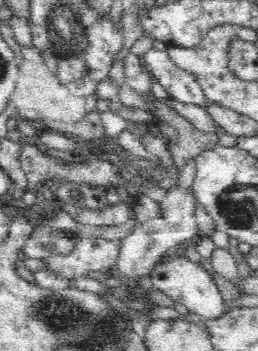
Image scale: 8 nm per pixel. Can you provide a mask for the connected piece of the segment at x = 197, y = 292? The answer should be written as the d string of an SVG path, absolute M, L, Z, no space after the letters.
M164 254L150 274L150 286L157 291L162 291L171 301L185 305L191 313L197 313L205 320L219 317L227 311L214 278L201 265L189 261L184 255L180 257L180 255Z

